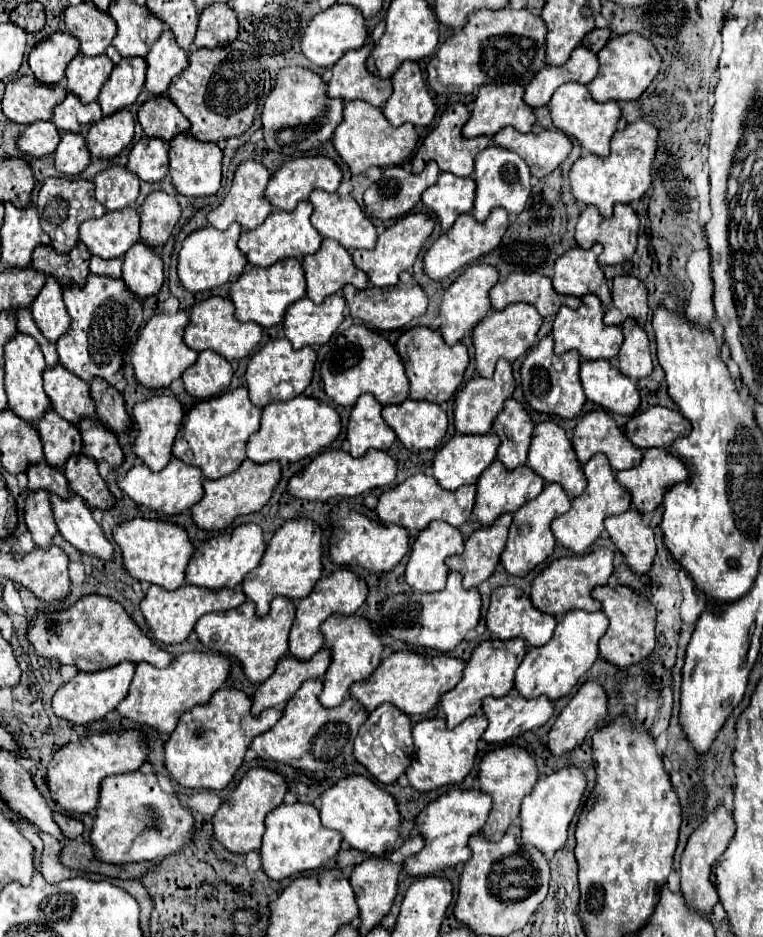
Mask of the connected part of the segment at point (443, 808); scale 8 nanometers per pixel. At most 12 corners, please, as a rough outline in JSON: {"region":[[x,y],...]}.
{"region":[[452,788],[418,814],[424,848],[410,876],[432,876],[470,858],[490,794]]}

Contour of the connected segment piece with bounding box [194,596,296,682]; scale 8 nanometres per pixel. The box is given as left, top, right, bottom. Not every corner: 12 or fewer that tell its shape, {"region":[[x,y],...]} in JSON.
{"region":[[246,600],[202,616],[200,642],[236,656],[250,682],[272,676],[288,650],[296,604],[266,616]]}

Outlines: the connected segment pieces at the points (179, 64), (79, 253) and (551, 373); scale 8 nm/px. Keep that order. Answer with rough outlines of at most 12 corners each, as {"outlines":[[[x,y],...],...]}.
{"outlines":[[[170,28],[148,52],[144,86],[166,94],[188,68],[188,54]],[[82,242],[68,254],[38,246],[32,268],[62,288],[84,286],[92,254]],[[542,338],[522,364],[526,402],[574,418],[586,396],[580,354]]]}

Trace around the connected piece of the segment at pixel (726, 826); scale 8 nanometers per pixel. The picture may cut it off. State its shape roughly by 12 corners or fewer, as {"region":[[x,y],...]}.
{"region":[[724,804],[688,838],[680,860],[688,908],[710,916],[710,872],[734,836]]}

